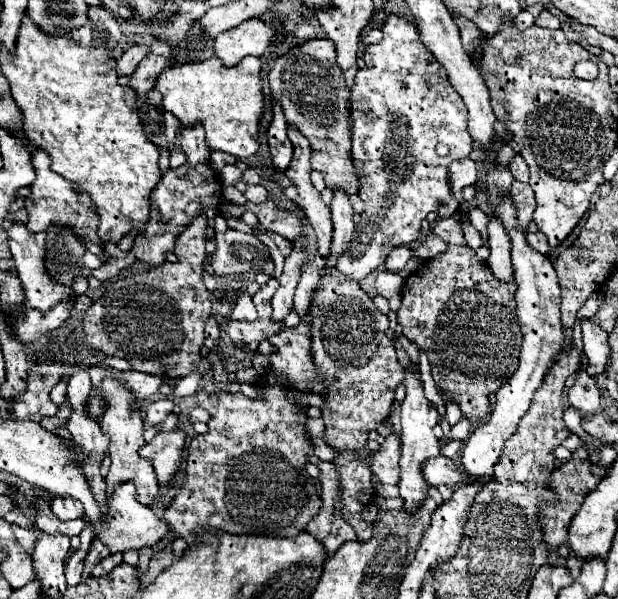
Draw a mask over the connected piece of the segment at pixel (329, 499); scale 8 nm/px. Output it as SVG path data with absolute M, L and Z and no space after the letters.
M318 463L320 469L320 483L322 483L322 509L312 519L312 523L306 525L306 531L322 541L328 555L332 555L342 543L354 541L356 533L354 529L344 521L340 513L340 491L338 491L338 473L332 463Z

